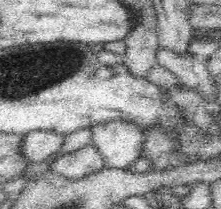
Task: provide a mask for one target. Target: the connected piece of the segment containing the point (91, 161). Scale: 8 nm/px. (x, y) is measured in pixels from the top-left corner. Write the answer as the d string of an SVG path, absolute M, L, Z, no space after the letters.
M89 143L75 151L57 157L50 164L49 170L55 171L65 178L79 180L103 167L105 167L104 160L99 149Z

